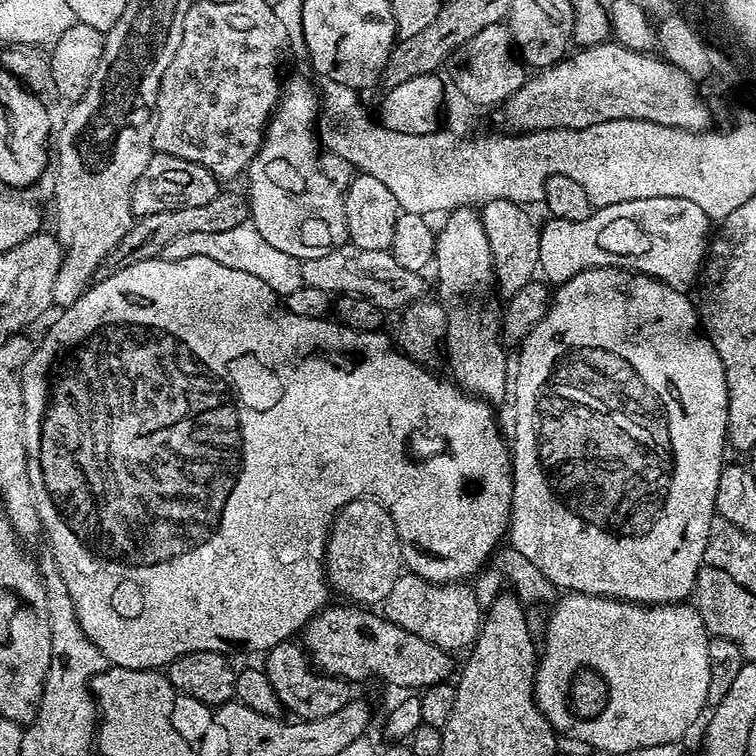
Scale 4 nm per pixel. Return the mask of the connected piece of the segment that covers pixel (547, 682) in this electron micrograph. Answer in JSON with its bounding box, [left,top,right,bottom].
[536,592,710,754]

